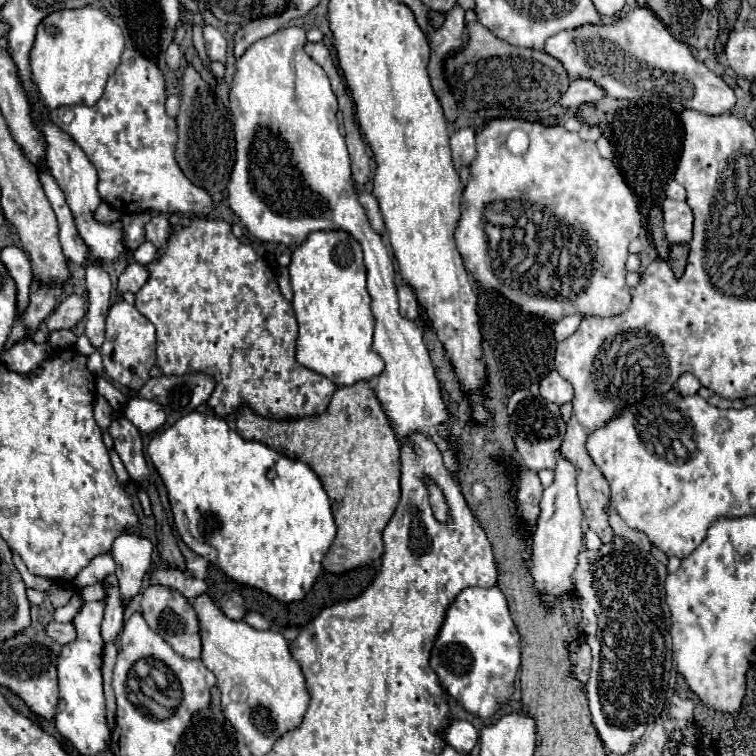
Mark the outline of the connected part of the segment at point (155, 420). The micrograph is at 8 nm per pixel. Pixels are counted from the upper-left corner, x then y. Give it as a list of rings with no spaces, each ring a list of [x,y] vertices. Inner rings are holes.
[[[135,397],[125,407],[125,417],[141,431],[141,433],[153,433],[165,423],[165,411],[157,401]]]

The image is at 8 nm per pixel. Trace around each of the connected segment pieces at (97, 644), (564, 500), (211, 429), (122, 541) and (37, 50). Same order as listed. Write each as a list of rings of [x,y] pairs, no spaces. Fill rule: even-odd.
[[[83,603],[77,615],[73,617],[73,625],[77,629],[77,637],[73,643],[63,645],[57,657],[57,673],[59,673],[59,705],[55,713],[55,727],[59,735],[73,745],[81,755],[97,755],[109,745],[109,727],[105,721],[105,697],[103,697],[103,677],[101,677],[101,653],[103,653],[103,637],[101,637],[101,621],[103,621],[103,603]]]
[[[565,457],[557,459],[555,481],[551,487],[543,491],[543,499],[539,507],[541,507],[541,515],[539,515],[537,531],[533,537],[529,573],[533,577],[537,595],[541,597],[541,605],[545,605],[547,609],[553,609],[557,597],[571,591],[573,587],[571,575],[577,565],[577,553],[583,547],[583,529],[581,529],[583,513],[577,499],[577,469]]]
[[[197,411],[183,415],[175,425],[153,437],[147,453],[167,487],[175,527],[181,539],[197,555],[217,565],[229,579],[261,589],[283,603],[293,603],[307,595],[321,571],[321,559],[337,533],[329,497],[309,465],[263,443],[245,441],[231,431],[223,419]],[[269,469],[277,471],[277,479],[267,479]],[[183,513],[189,521],[189,531],[185,531],[185,537]]]
[[[127,529],[113,541],[111,555],[117,565],[117,579],[123,601],[129,603],[141,589],[143,577],[151,567],[153,543],[137,533],[129,533]]]
[[[87,5],[47,15],[37,27],[37,39],[31,49],[31,81],[41,101],[49,109],[63,105],[93,107],[105,89],[105,81],[121,61],[123,45],[121,27],[99,7]]]

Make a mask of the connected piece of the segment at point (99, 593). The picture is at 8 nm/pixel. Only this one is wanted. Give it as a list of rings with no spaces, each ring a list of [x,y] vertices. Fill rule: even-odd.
[[[100,583],[91,585],[81,592],[84,601],[100,601],[106,595],[106,590]]]

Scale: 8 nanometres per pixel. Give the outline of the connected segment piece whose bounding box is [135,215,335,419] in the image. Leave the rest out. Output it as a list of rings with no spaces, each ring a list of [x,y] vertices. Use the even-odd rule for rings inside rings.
[[[153,215],[153,219],[145,225],[145,239],[151,241],[157,247],[157,255],[151,263],[145,265],[145,269],[149,271],[149,279],[139,289],[135,307],[157,327],[157,367],[161,369],[163,375],[177,375],[177,373],[187,373],[187,371],[201,371],[205,375],[211,375],[215,379],[215,389],[213,389],[207,405],[213,409],[213,413],[217,417],[227,417],[229,413],[235,413],[241,407],[249,407],[249,409],[253,409],[253,413],[259,413],[261,417],[269,417],[269,419],[317,417],[327,409],[327,405],[329,405],[329,401],[335,393],[335,385],[327,377],[305,369],[303,365],[299,365],[293,359],[291,345],[295,345],[295,341],[297,341],[297,321],[295,321],[295,313],[293,313],[291,303],[279,291],[275,271],[251,249],[251,245],[241,243],[231,233],[231,225],[227,221],[223,221],[219,217],[201,217],[201,215],[197,215],[197,217],[191,219],[191,225],[173,227],[165,215]]]

